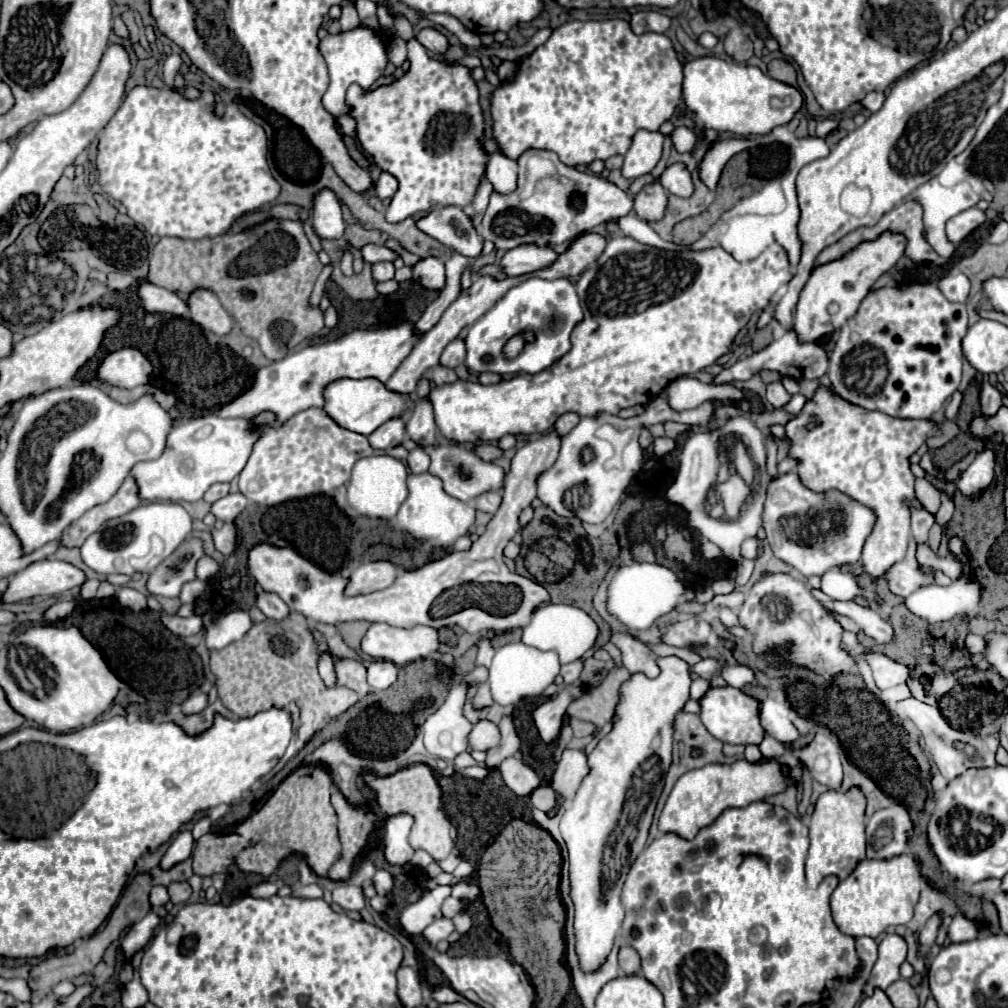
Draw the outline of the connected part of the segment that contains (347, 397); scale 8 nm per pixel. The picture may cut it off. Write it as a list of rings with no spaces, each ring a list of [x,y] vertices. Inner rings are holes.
[[[366,378],[366,380],[338,380],[332,382],[330,386],[326,386],[324,390],[326,396],[326,404],[324,410],[344,428],[360,432],[360,434],[372,434],[382,422],[394,418],[394,416],[402,416],[410,410],[412,406],[412,398],[410,396],[402,396],[402,394],[394,394],[390,390],[384,388],[382,382],[374,380],[374,378]]]

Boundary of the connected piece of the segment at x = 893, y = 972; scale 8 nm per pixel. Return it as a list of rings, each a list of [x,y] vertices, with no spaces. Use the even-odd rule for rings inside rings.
[[[888,932],[878,944],[878,960],[866,982],[866,994],[872,994],[876,986],[886,990],[892,982],[896,982],[900,978],[900,966],[906,962],[906,954],[906,940],[896,932]]]

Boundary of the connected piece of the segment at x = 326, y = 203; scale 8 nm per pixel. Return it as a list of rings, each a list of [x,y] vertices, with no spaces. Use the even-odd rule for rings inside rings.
[[[324,188],[324,192],[316,194],[314,200],[314,208],[312,208],[312,224],[314,230],[320,238],[340,238],[344,234],[344,220],[342,220],[342,208],[340,208],[340,200],[336,198],[336,194],[330,188]]]

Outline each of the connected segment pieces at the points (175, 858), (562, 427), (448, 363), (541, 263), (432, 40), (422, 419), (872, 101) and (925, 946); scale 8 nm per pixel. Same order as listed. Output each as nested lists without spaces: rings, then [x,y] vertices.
[[[182,830],[178,832],[176,840],[170,844],[170,848],[166,850],[160,866],[162,868],[170,868],[174,866],[176,862],[182,862],[186,860],[190,854],[192,854],[192,848],[194,848],[194,838],[192,838],[192,832],[190,830]]]
[[[566,412],[566,414],[562,414],[562,416],[556,420],[554,430],[558,432],[558,436],[566,436],[578,422],[580,422],[580,420],[576,420],[576,414],[574,414],[574,412]]]
[[[460,338],[452,340],[446,350],[442,352],[442,366],[446,368],[456,368],[458,364],[464,362],[464,356],[466,356],[466,348],[464,348],[464,342]]]
[[[526,244],[508,250],[500,264],[504,266],[506,276],[520,276],[548,266],[550,262],[554,262],[556,256],[558,254],[552,248],[538,248],[534,244]]]
[[[422,28],[422,30],[418,30],[418,32],[414,34],[414,38],[416,38],[422,46],[426,46],[426,50],[432,50],[432,52],[438,52],[438,54],[446,52],[446,48],[448,48],[446,36],[440,34],[440,32],[434,30],[434,28]]]
[[[416,400],[416,408],[412,408],[406,420],[406,434],[422,446],[432,446],[436,442],[436,420],[428,400]]]
[[[870,92],[870,94],[862,100],[862,106],[868,108],[870,112],[878,112],[878,110],[884,106],[884,100],[886,100],[886,94],[884,94],[884,92]]]
[[[936,912],[936,914],[930,916],[930,920],[926,922],[926,926],[922,928],[922,932],[920,932],[920,952],[922,954],[926,954],[930,950],[930,946],[934,944],[936,936],[938,936],[938,930],[942,926],[942,918],[944,918],[942,912]]]

